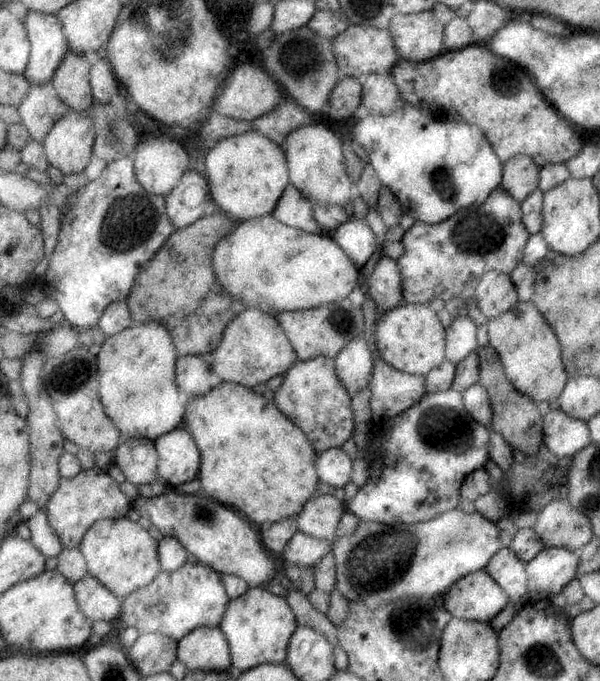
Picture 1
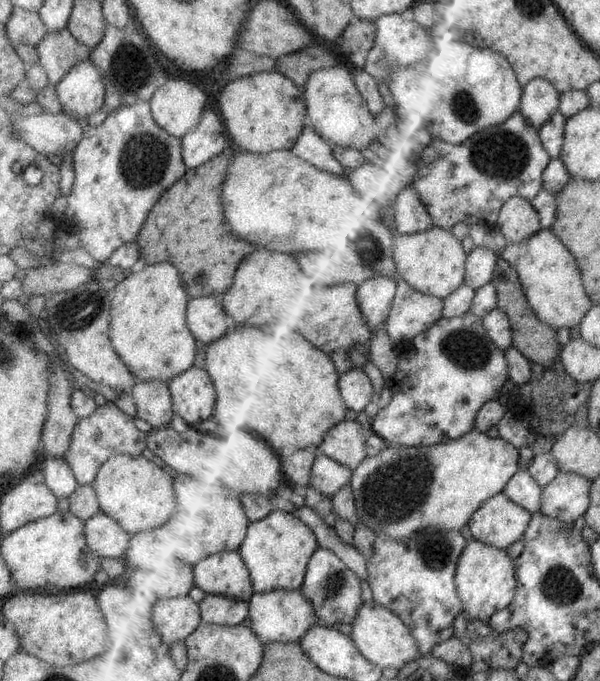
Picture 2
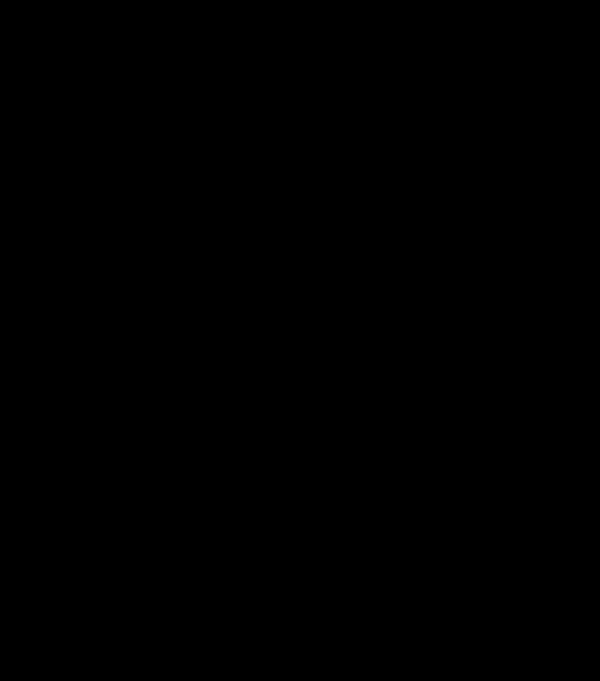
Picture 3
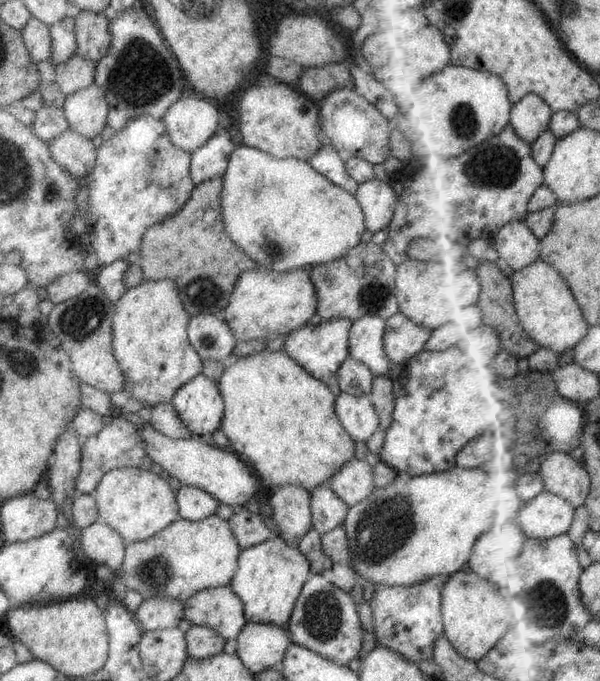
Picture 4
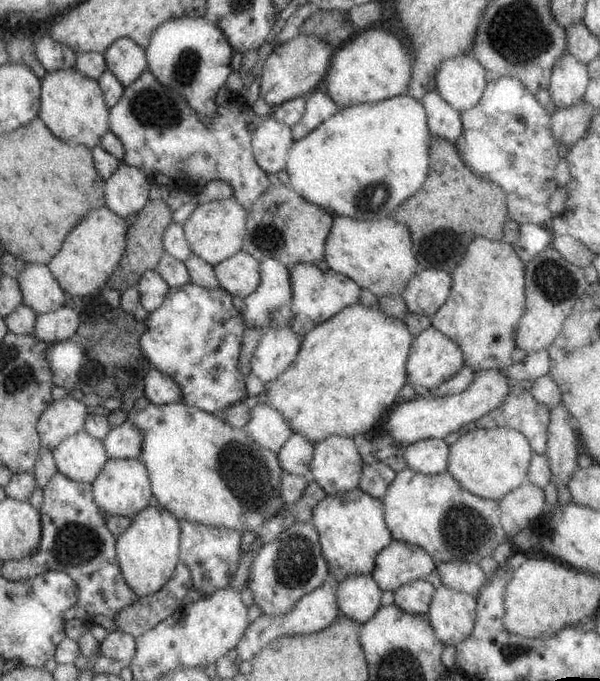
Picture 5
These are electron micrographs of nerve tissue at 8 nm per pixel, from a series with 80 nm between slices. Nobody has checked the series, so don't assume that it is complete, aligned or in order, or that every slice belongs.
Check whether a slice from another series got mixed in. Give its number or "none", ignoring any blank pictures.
none

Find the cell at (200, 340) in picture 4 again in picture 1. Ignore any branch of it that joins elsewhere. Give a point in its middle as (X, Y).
(194, 375)

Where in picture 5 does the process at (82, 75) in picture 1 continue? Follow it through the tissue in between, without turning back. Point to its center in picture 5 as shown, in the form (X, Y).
(567, 3)

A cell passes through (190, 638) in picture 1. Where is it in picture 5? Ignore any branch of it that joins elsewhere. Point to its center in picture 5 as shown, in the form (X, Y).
(397, 562)

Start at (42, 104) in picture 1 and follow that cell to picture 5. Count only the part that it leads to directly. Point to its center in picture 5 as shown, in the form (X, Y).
(580, 45)

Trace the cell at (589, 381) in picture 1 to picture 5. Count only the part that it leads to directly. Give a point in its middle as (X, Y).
(40, 290)

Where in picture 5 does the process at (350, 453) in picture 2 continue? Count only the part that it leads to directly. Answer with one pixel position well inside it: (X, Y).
(266, 426)

